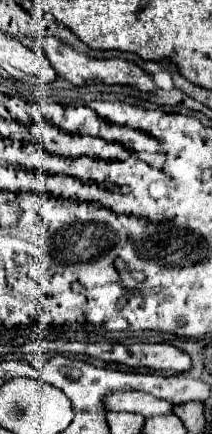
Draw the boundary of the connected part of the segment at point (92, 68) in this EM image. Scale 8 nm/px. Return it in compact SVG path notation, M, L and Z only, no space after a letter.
M26 37L24 45L28 49L42 49L52 65L52 69L58 73L58 77L68 79L74 85L88 85L88 83L108 83L108 85L134 85L142 91L154 91L154 83L150 79L150 75L146 71L142 71L136 63L124 61L124 59L92 59L84 53L78 53L74 47L70 47L68 43L60 41L58 37L44 37L44 39L36 39L36 37Z

